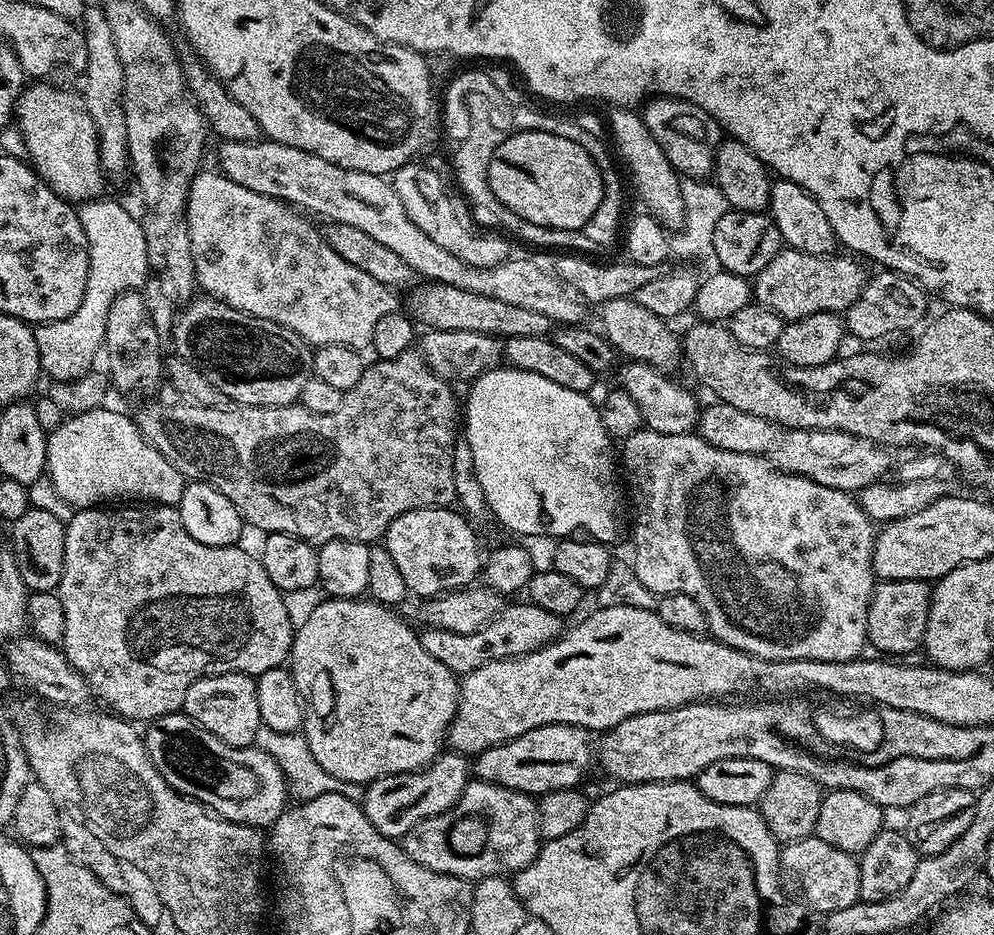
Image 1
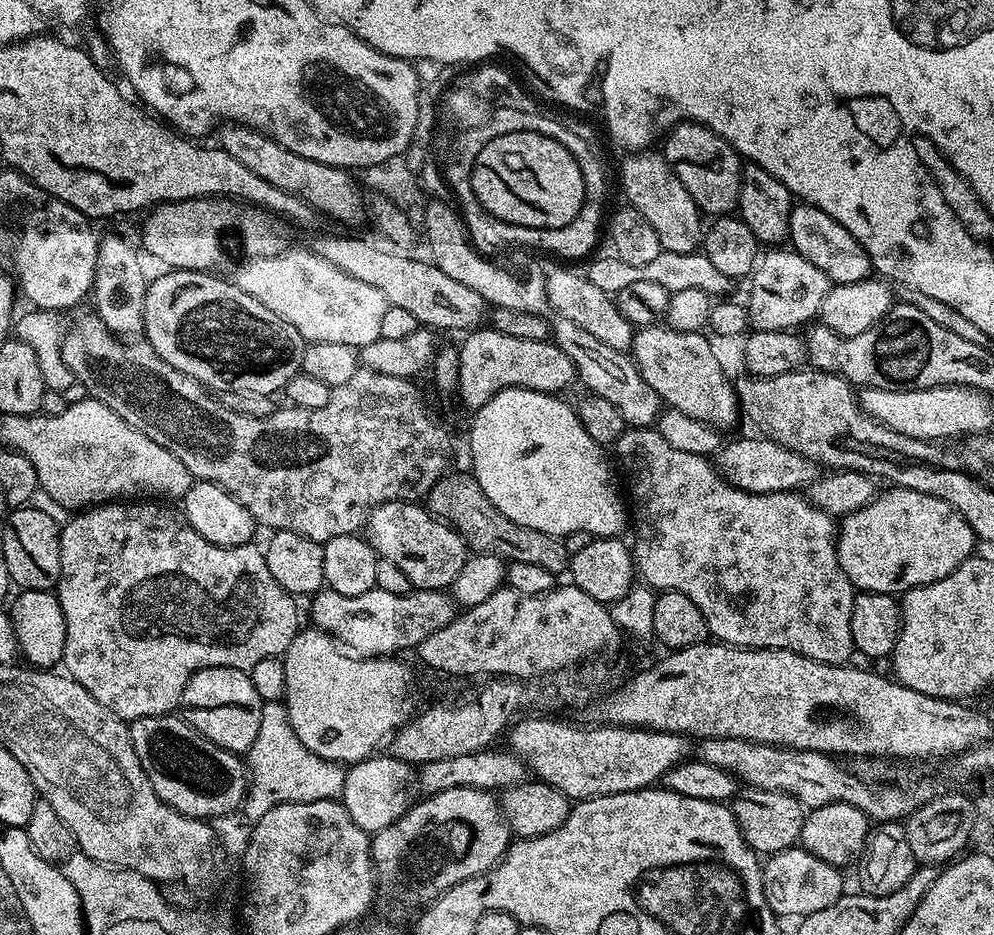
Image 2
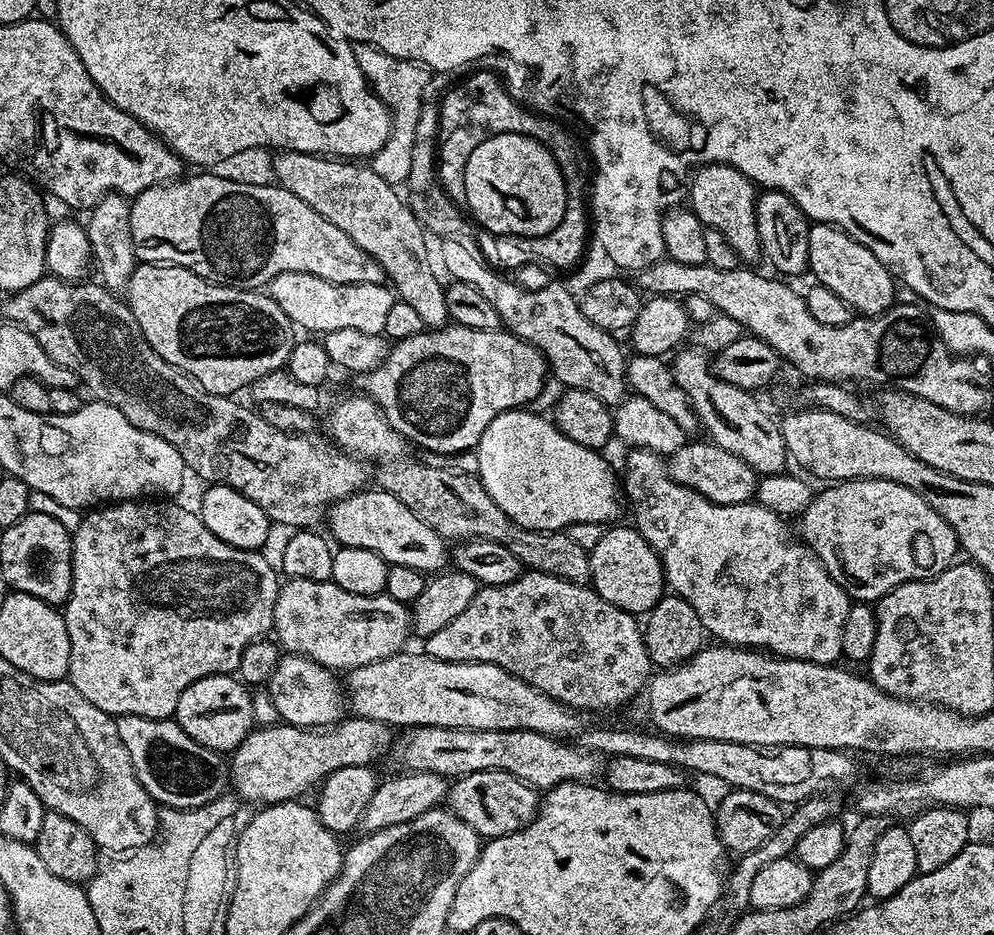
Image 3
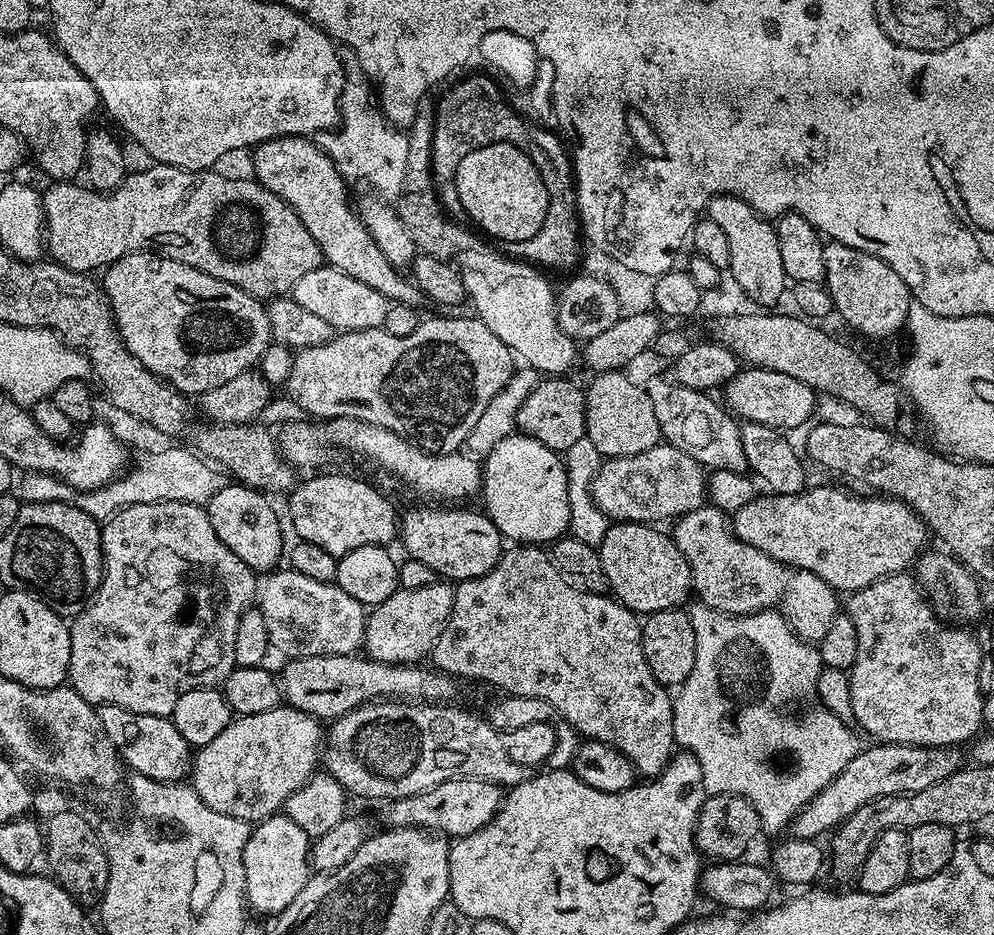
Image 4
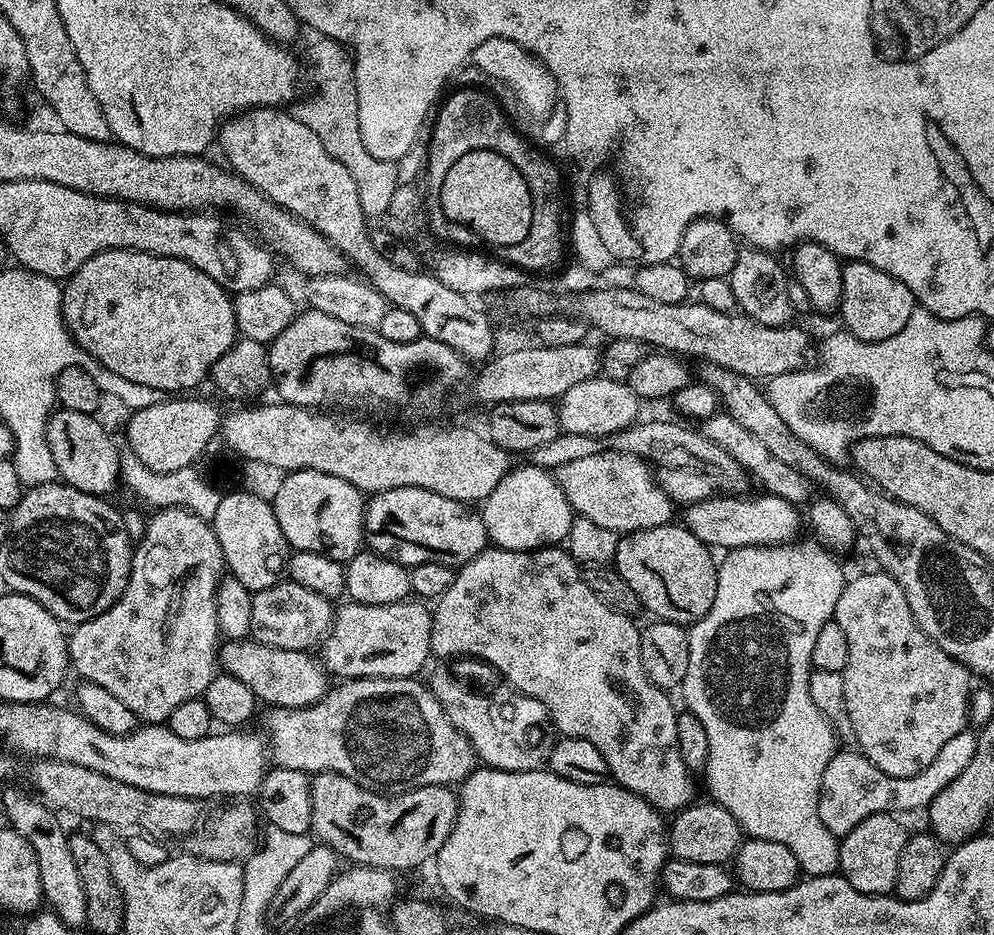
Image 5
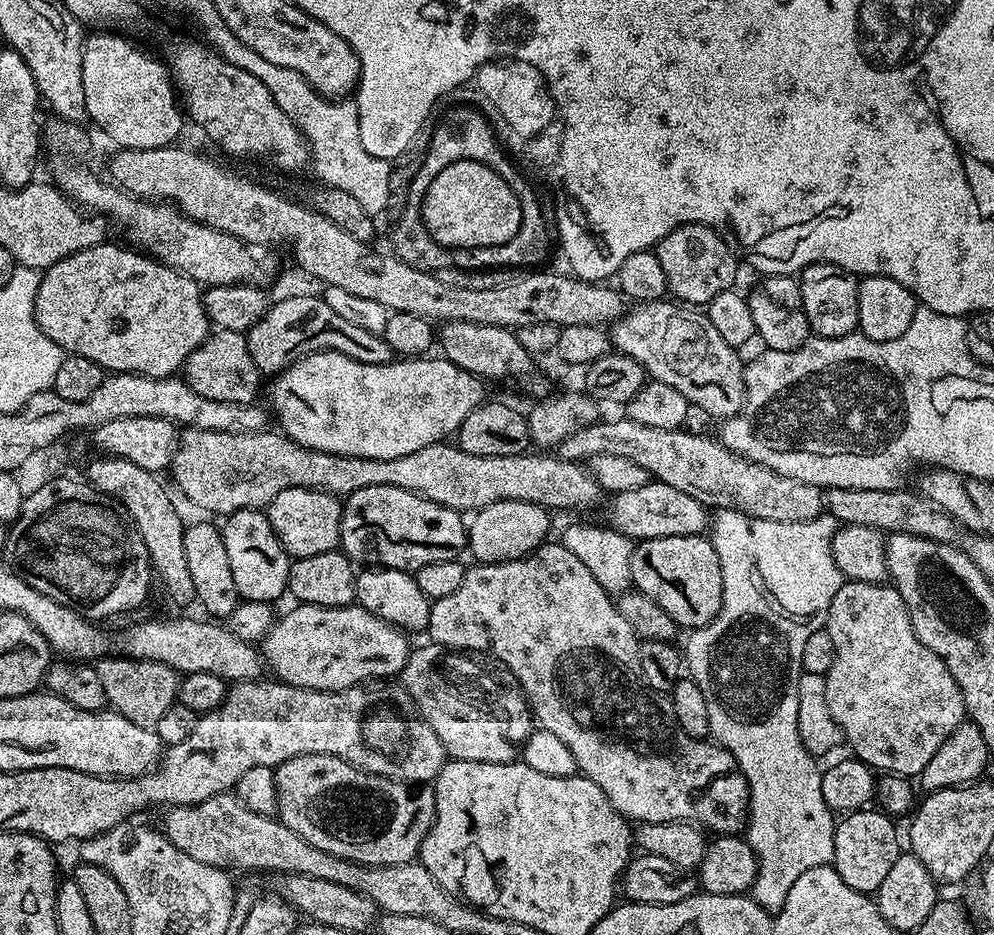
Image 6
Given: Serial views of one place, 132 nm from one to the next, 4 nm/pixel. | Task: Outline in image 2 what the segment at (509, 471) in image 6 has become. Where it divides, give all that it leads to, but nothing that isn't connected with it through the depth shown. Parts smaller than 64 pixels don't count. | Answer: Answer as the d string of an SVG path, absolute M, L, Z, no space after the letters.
M744 436L741 440L730 441L729 444L727 441L715 453L714 467L724 477L724 481L750 494L795 492L816 481L818 466L814 461L778 442L756 436Z

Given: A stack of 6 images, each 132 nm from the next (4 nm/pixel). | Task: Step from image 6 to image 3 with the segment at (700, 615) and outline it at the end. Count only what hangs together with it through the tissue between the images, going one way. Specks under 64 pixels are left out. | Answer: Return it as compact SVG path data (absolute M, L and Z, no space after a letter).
M620 526L609 527L602 542L588 553L590 586L599 596L606 598L610 606L618 606L633 614L647 614L666 595L664 567L658 554L635 527L616 527Z

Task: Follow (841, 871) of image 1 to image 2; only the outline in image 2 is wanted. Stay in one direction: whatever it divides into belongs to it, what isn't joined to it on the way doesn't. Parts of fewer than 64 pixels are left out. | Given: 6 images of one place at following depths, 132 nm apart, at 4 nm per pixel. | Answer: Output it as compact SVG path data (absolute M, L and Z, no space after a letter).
M793 846L784 852L771 853L763 861L764 869L764 893L770 910L777 917L796 916L803 918L814 914L814 910L823 910L834 902L838 902L840 896L845 895L844 880L841 869L822 862L822 858L814 858L799 846Z

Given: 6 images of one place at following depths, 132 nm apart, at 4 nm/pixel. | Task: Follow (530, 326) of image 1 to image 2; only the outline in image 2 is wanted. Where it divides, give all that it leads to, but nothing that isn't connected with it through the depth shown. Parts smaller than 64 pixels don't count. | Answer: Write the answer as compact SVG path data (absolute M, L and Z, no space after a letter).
M320 236L314 243L314 250L319 256L326 258L326 262L338 266L338 270L366 282L366 286L374 286L374 290L382 290L382 298L386 298L388 305L393 304L414 314L417 325L433 330L476 330L485 323L486 305L482 294L477 294L475 290L470 290L470 286L442 274L442 270L438 270L438 266L427 259L415 260L412 256L403 256L405 253L400 250L387 252L386 249L379 248L368 240L359 240L356 236Z

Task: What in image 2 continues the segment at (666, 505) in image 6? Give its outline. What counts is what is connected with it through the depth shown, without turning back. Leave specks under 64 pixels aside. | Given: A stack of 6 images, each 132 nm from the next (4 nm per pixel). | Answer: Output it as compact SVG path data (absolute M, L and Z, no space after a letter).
M892 486L887 490L889 492L881 491L877 494L869 504L862 506L862 510L854 510L839 521L836 553L853 589L861 592L903 594L911 588L921 588L924 584L946 578L946 574L953 572L977 551L978 537L966 522L966 518L962 518L962 514L958 514L958 510L950 506L950 502L909 488Z

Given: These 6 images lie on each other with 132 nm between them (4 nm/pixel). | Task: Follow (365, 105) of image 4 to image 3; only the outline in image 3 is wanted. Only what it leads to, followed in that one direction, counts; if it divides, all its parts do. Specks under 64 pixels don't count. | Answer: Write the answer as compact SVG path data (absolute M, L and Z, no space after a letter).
M353 43L352 53L358 62L358 70L362 70L366 82L376 96L382 98L382 102L392 113L392 129L388 135L388 141L372 155L370 167L374 173L393 186L403 185L410 174L410 157L414 151L414 130L418 130L422 90L428 81L429 69L412 60L394 58L390 54L378 50L378 46L369 44Z

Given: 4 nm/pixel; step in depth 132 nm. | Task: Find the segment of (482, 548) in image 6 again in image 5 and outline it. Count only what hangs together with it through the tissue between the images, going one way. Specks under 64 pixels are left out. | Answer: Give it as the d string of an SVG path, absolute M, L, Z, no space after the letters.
M527 462L521 464L521 468L509 470L502 482L498 482L498 486L494 486L494 490L482 502L489 541L495 547L511 552L535 552L537 548L556 546L567 541L574 513L553 473L547 468L535 468Z

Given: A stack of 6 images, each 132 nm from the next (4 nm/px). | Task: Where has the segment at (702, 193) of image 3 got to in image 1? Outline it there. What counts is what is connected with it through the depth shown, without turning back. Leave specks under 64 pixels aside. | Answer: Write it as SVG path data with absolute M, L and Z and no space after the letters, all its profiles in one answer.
M657 96L643 105L644 125L650 130L654 142L662 146L662 154L684 178L708 178L712 176L712 164L716 161L716 147L722 139L720 123L706 110L673 96Z

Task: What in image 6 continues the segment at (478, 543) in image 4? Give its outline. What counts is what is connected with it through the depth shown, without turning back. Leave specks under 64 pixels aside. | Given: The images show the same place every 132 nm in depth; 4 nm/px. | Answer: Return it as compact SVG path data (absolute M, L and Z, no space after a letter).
M366 486L343 501L340 548L360 566L397 568L415 574L430 562L455 560L468 546L466 520L453 508L430 502L416 492L398 486Z

